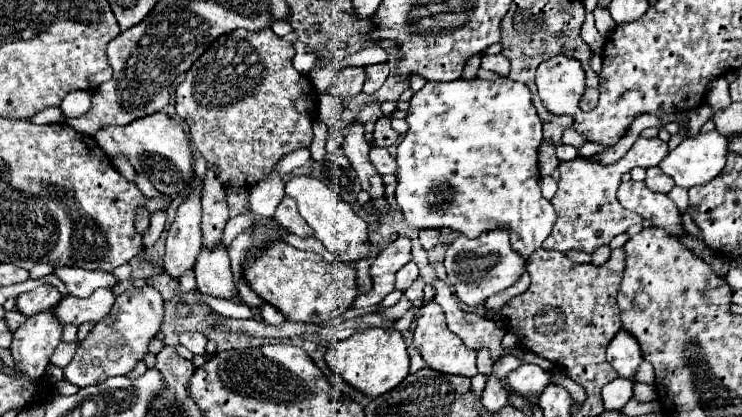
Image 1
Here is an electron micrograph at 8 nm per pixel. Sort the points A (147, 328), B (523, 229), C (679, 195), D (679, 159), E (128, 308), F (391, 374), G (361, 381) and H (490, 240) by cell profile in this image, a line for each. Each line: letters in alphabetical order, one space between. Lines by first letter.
A E
B
C
D
F G
H

